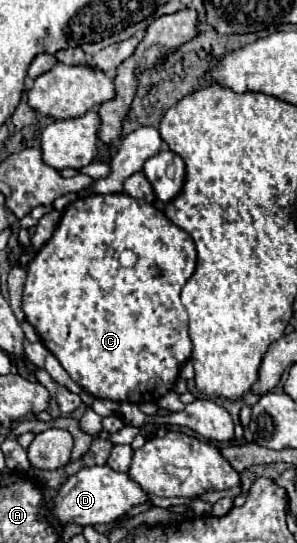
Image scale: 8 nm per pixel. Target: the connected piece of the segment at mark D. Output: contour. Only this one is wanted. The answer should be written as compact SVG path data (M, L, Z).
M91 466L81 468L77 474L69 476L69 480L59 488L55 496L55 518L61 524L81 524L81 526L95 526L95 524L111 524L117 518L125 516L129 508L147 502L147 492L141 490L137 482L129 478L125 472L117 472L109 466Z

